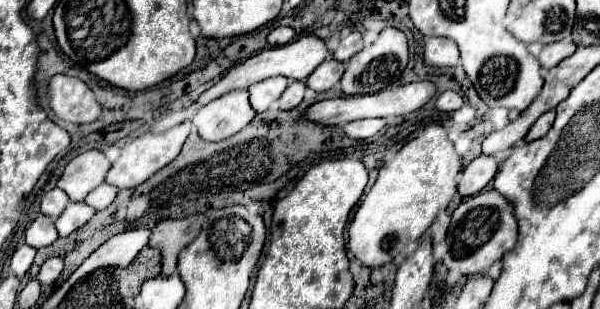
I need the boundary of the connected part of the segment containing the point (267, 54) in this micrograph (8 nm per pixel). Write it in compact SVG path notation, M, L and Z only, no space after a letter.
M306 35L306 37L300 37L284 47L270 47L270 49L262 49L260 53L252 55L250 59L246 59L244 63L240 65L234 65L218 83L214 83L210 89L206 89L196 101L194 105L190 107L192 113L196 113L200 107L204 107L208 101L214 101L230 91L236 91L236 89L248 89L250 85L258 83L258 81L264 81L264 79L270 79L270 77L276 77L276 75L282 75L282 77L288 77L288 79L296 79L296 81L304 81L328 55L328 47L322 39L314 37L314 35Z

